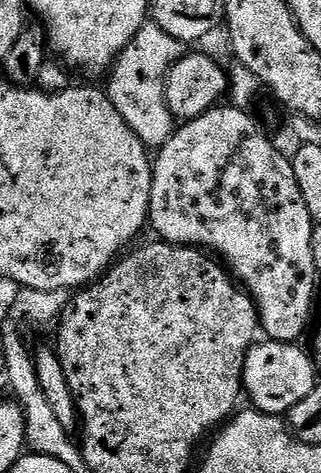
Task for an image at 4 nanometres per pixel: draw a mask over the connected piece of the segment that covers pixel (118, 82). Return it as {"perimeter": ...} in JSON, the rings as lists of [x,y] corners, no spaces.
{"perimeter":[[[148,21],[136,34],[134,41],[126,45],[126,49],[116,59],[107,76],[108,99],[114,105],[114,109],[122,113],[126,125],[130,125],[130,129],[149,149],[161,148],[173,135],[174,116],[168,107],[166,84],[169,71],[185,54],[185,44],[170,37],[170,33],[166,33],[155,21]]]}

